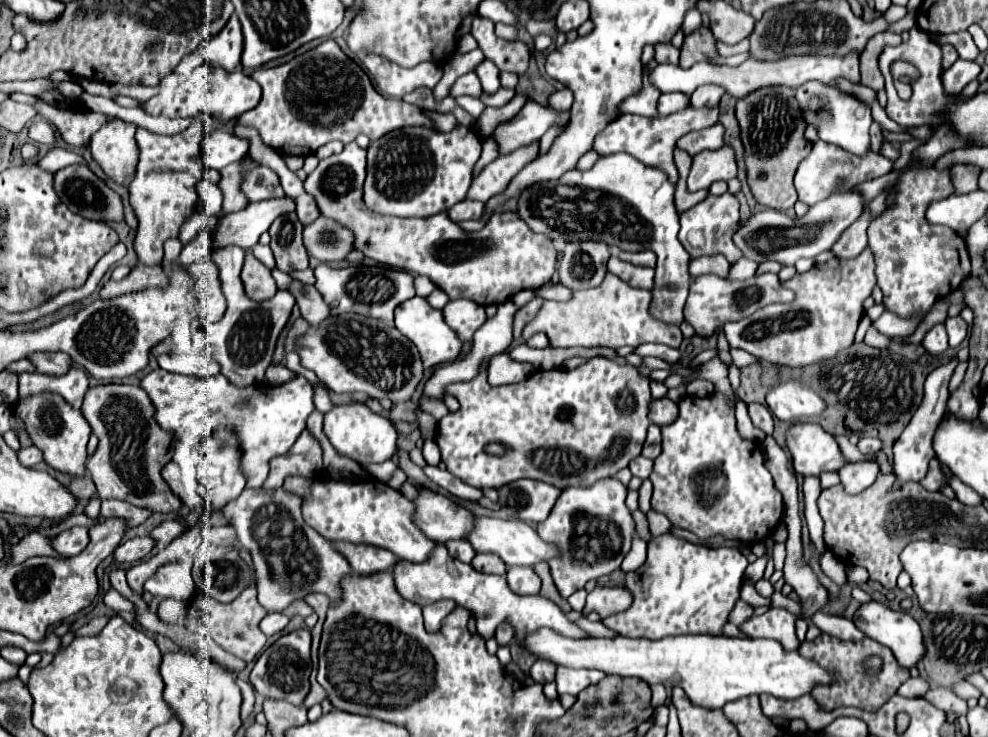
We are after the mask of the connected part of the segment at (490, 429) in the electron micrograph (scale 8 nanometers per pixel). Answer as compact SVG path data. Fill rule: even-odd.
M590 358L588 362L580 364L574 370L538 370L534 372L530 378L526 378L524 382L518 384L506 384L506 386L490 386L486 382L486 366L482 368L482 372L470 380L470 382L460 382L460 386L454 386L454 396L460 402L460 410L454 414L444 416L438 422L438 434L436 434L436 444L440 446L442 452L442 462L446 464L446 468L458 476L460 480L464 480L466 484L474 486L474 488L500 488L504 484L510 484L518 478L534 478L534 480L542 480L548 482L560 490L568 488L568 486L592 486L596 480L614 476L618 470L626 468L630 464L632 458L636 458L642 450L644 438L646 438L646 430L650 426L648 420L648 404L652 400L650 396L650 388L648 388L650 380L644 378L642 374L638 374L638 370L632 364L616 364L614 360L606 360L606 358Z

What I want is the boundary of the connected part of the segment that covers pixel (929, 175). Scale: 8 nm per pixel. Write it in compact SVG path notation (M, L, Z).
M914 168L902 174L896 186L896 202L870 224L868 244L876 258L876 278L880 290L884 292L886 310L906 318L910 314L930 310L938 298L954 292L970 274L970 256L966 242L954 230L946 226L932 226L924 218L930 202L952 194L948 170L936 172L934 168Z

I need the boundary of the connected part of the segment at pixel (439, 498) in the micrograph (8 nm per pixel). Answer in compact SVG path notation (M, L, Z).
M422 488L414 502L418 526L436 542L466 538L474 526L474 516L470 510L428 488Z

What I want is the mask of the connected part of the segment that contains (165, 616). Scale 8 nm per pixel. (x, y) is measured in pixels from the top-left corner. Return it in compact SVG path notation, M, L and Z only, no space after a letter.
M162 600L158 604L158 618L166 624L174 624L174 622L180 622L184 618L184 612L186 612L186 602L180 602L180 600Z

